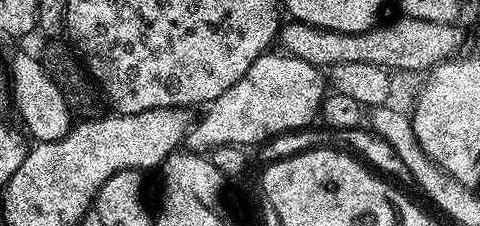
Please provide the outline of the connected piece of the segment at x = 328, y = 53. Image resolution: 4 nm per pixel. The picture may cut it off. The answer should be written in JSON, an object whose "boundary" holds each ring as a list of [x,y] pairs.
{"boundary":[[[396,17],[396,22],[380,24],[363,34],[342,34],[332,30],[318,30],[304,22],[288,21],[280,29],[277,42],[286,53],[297,56],[320,68],[332,68],[341,64],[373,64],[395,70],[423,70],[429,72],[456,57],[464,49],[463,34],[455,24],[433,24],[429,20]]]}

